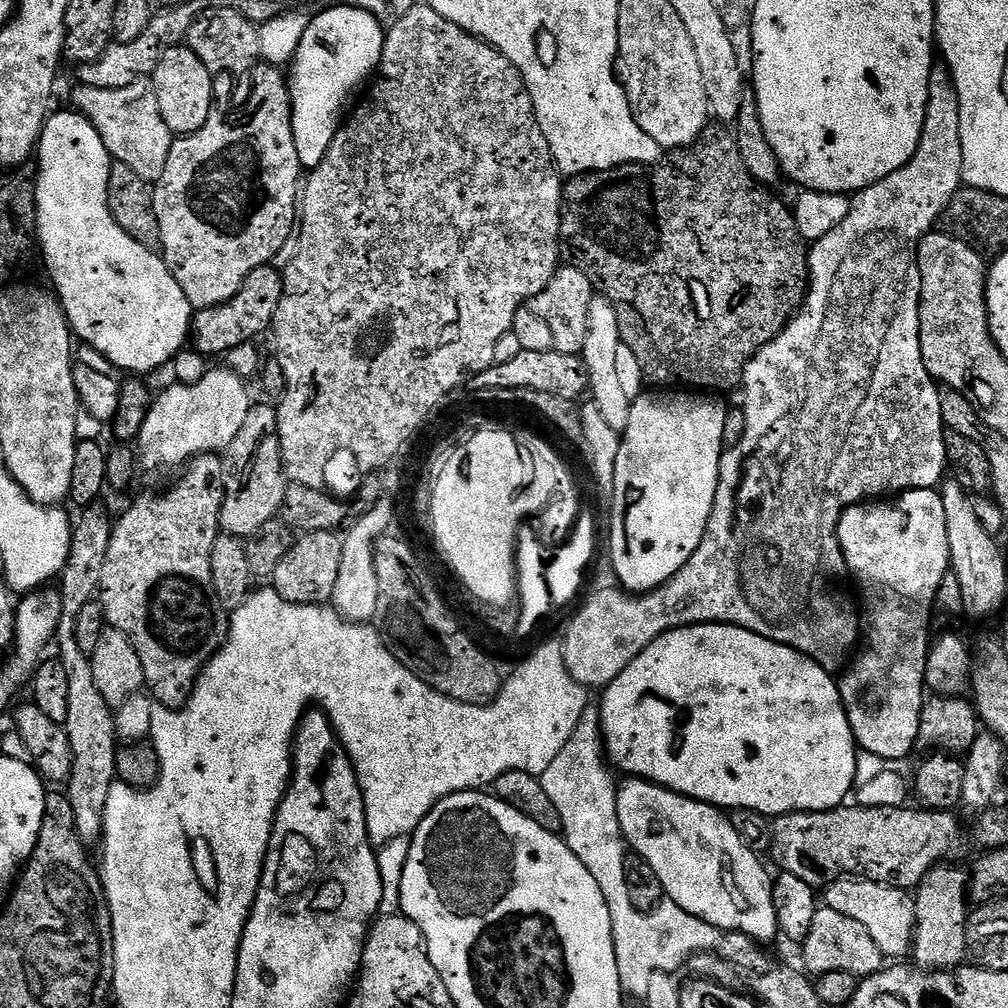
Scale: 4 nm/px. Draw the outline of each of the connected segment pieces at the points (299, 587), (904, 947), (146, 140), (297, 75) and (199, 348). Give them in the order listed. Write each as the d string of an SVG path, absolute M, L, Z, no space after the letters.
M305 532L293 539L286 558L278 562L274 574L270 577L271 587L286 602L291 604L322 604L327 605L334 594L334 582L338 582L338 570L342 570L341 533Z
M845 878L835 880L822 892L823 907L838 910L838 914L846 914L846 918L854 918L866 931L870 938L878 942L878 950L882 950L885 958L892 956L908 956L912 951L912 939L916 937L916 901L905 889L891 888L873 880L863 878Z
M140 80L118 90L102 90L98 86L81 83L75 87L71 107L81 112L98 130L113 161L130 166L130 170L134 170L134 174L143 180L154 182L162 178L166 158L170 158L174 134L162 119L162 110L158 110L158 94L151 83Z
M345 2L339 6L340 8L328 8L325 12L318 13L316 17L313 15L309 19L296 56L290 63L294 146L298 146L300 167L304 170L318 167L322 158L326 158L326 150L330 150L330 142L334 142L336 133L340 131L342 121L345 119L344 107L347 106L348 99L359 90L360 83L364 79L367 81L379 69L382 58L385 30L378 18L366 10L352 8Z
M263 264L258 270L254 270L247 278L244 284L238 290L238 294L234 298L230 298L226 302L222 302L213 308L199 309L192 318L192 331L190 333L190 344L195 351L199 352L205 358L211 356L227 357L238 346L253 343L263 332L267 333L274 322L274 314L278 314L278 302L282 302L282 294L284 293L284 273L281 269L272 264Z

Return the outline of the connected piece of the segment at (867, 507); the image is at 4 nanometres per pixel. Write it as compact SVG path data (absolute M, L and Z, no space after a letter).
M911 488L895 498L852 505L840 515L838 542L858 589L858 600L862 605L862 648L864 644L864 653L857 660L855 657L839 677L840 701L844 703L852 736L863 751L878 754L878 758L885 762L904 760L912 748L917 747L920 715L926 699L924 675L934 594L938 594L938 586L942 586L942 578L950 570L946 509L942 507L939 491L936 488Z

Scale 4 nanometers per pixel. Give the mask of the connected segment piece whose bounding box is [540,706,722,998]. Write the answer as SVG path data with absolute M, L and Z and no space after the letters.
M589 706L582 710L582 718L578 718L578 726L574 726L574 734L570 734L570 742L562 746L558 758L546 766L546 770L540 776L542 790L546 790L550 802L554 802L558 814L562 818L562 838L578 854L582 866L594 874L594 882L602 890L602 898L610 906L610 922L612 923L612 937L614 938L614 954L618 962L618 978L625 993L629 997L647 997L650 990L653 972L675 973L676 968L683 969L691 956L697 956L700 952L715 952L718 946L718 938L722 935L719 928L710 926L710 922L702 922L702 918L694 918L694 914L686 914L682 906L675 904L667 898L660 901L651 910L641 910L634 906L630 898L630 890L624 881L624 869L626 867L626 845L624 835L618 822L618 780L612 777L613 769L606 759L604 747L604 731L600 721L599 707Z

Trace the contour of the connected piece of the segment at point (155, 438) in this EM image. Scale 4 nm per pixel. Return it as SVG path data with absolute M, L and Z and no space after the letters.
M227 366L209 367L202 378L193 384L172 382L164 393L153 399L152 406L146 414L146 422L142 422L142 430L138 437L138 464L148 472L160 472L163 468L180 470L192 461L195 456L220 454L234 442L238 430L242 430L242 422L246 422L246 414L252 409L253 397L248 397L248 388L238 373Z

